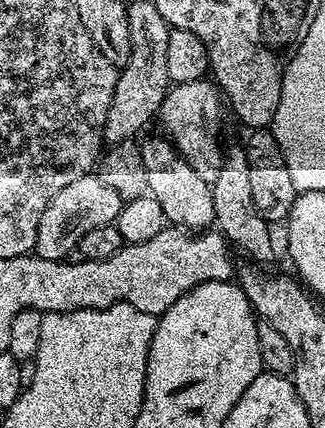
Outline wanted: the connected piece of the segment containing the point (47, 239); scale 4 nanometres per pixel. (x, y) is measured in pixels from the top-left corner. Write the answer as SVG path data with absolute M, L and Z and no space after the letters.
M91 172L80 176L80 180L72 180L72 184L68 184L68 188L60 188L60 192L52 196L48 208L44 208L33 253L44 260L61 262L69 259L77 251L80 240L84 240L84 236L92 232L92 228L114 224L123 205L119 194L108 188L108 184L104 184L104 180L100 180L97 173Z

